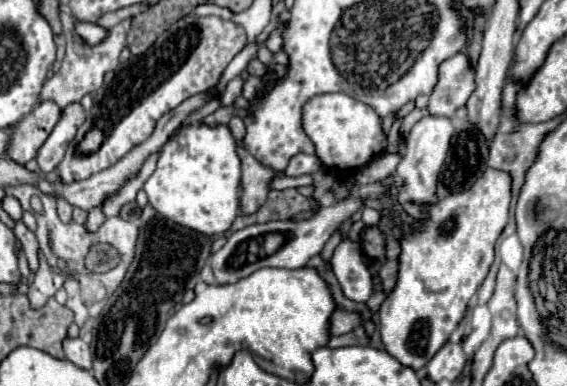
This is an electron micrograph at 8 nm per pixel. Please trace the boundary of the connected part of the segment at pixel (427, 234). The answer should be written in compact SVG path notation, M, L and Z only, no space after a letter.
M487 168L479 182L465 190L463 194L451 194L441 202L423 204L427 218L421 220L423 228L409 228L399 218L395 210L383 210L393 216L395 226L405 234L401 238L401 254L397 258L397 284L381 304L379 320L381 320L381 340L385 350L397 358L403 366L411 366L413 370L421 370L435 352L449 340L451 332L467 312L467 304L471 302L473 294L485 280L489 266L493 262L493 246L503 232L507 218L509 218L509 204L511 204L511 176L505 170Z

